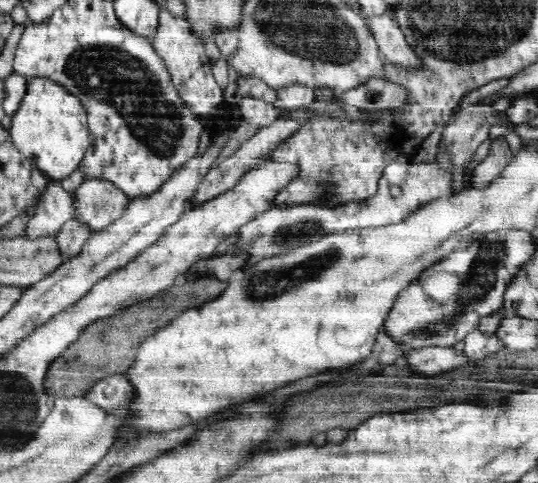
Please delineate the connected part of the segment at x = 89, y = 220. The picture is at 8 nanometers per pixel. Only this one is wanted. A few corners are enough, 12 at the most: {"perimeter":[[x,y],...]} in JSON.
{"perimeter":[[84,179],[73,219],[101,232],[131,200],[111,181]]}

